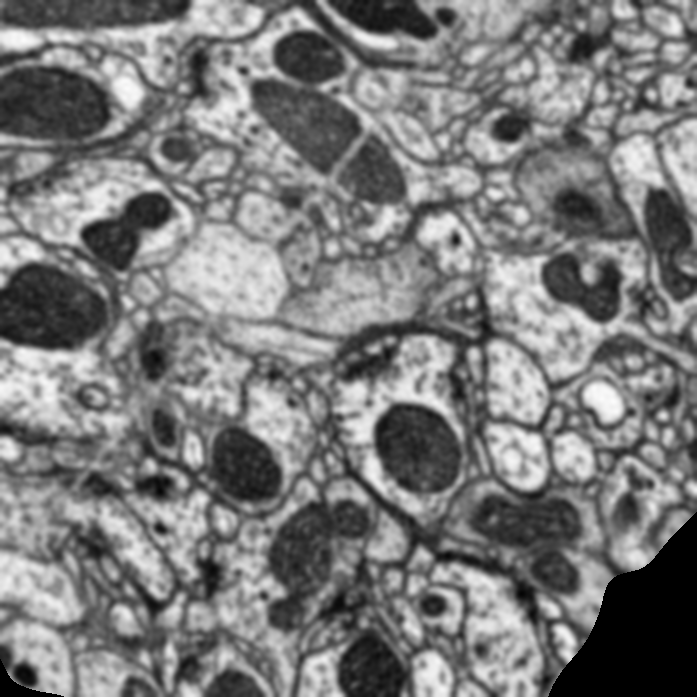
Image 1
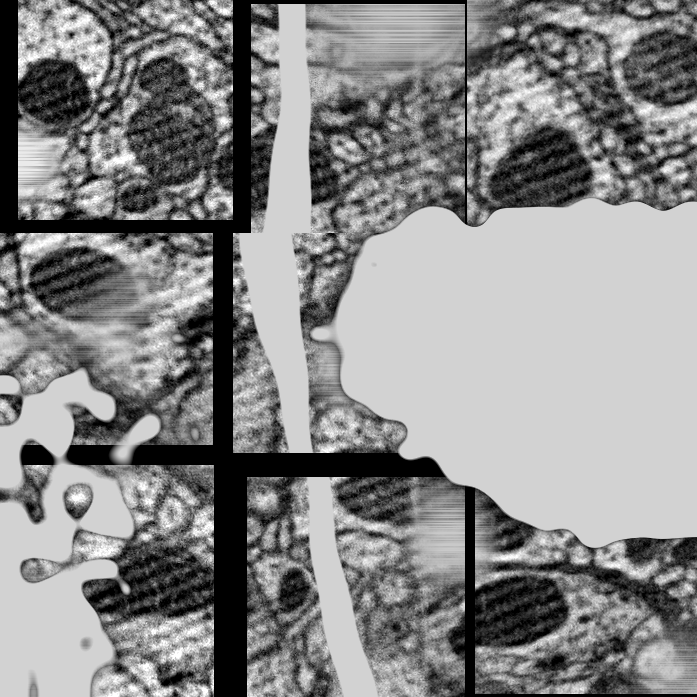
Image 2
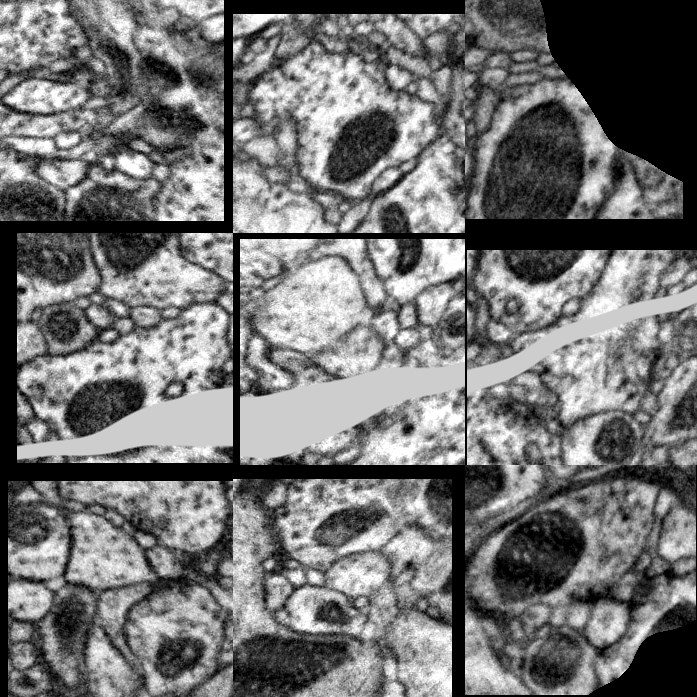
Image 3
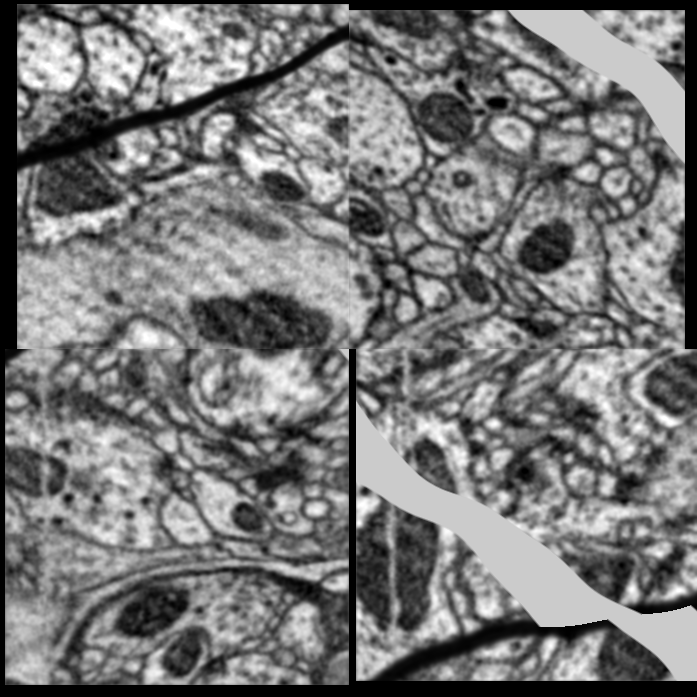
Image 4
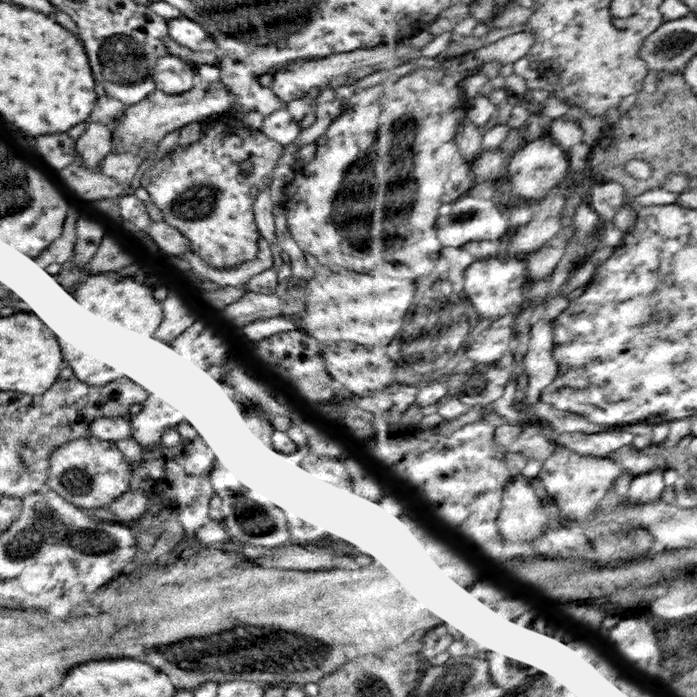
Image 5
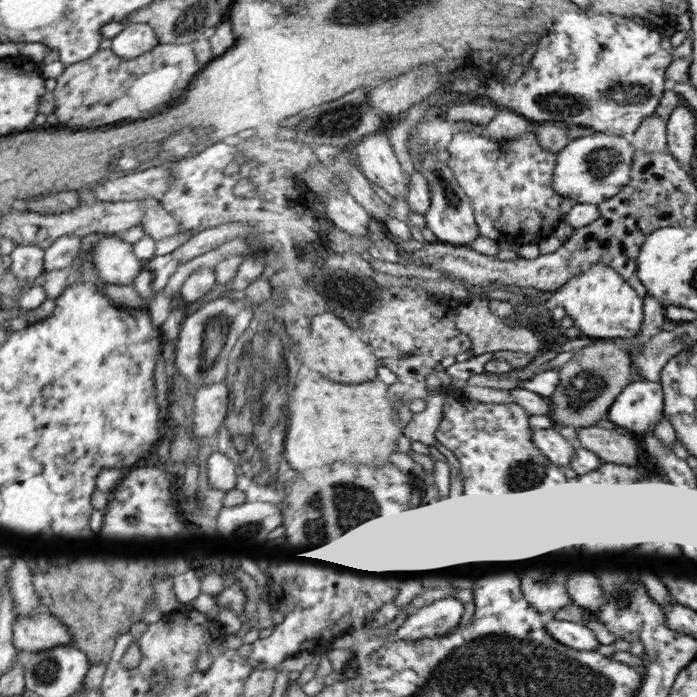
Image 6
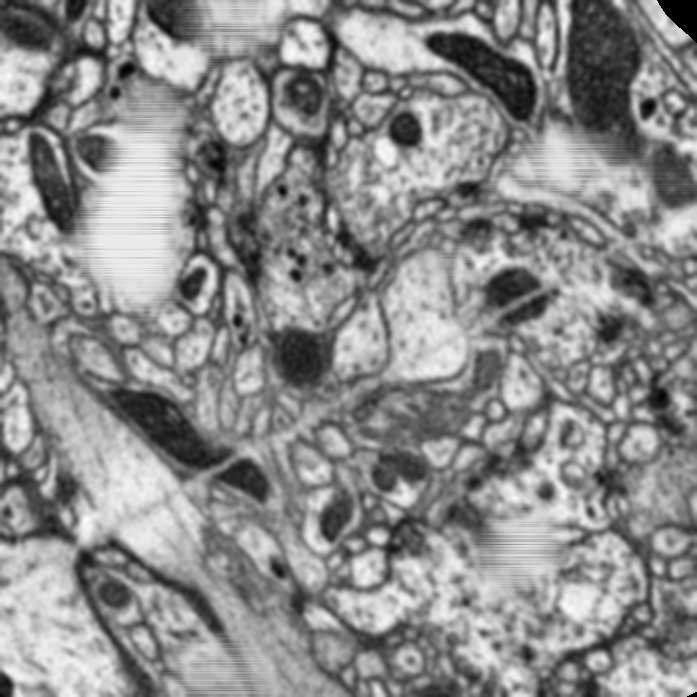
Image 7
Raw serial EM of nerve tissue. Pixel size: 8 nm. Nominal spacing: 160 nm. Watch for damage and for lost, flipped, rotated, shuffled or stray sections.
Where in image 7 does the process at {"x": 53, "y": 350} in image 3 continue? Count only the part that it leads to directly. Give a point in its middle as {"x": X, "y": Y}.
{"x": 301, "y": 105}

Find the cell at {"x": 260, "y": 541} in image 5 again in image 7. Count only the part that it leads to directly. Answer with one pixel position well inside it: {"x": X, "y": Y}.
{"x": 199, "y": 281}

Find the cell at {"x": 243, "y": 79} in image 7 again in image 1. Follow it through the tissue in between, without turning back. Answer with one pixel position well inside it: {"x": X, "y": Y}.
{"x": 517, "y": 389}

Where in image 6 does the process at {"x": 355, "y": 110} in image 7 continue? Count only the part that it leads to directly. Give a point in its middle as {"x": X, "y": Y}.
{"x": 560, "y": 451}

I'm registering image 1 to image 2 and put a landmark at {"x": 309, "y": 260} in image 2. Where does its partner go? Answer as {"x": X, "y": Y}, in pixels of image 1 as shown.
{"x": 291, "y": 380}

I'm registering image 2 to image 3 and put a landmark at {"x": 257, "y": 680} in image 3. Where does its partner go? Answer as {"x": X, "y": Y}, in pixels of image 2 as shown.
{"x": 164, "y": 575}

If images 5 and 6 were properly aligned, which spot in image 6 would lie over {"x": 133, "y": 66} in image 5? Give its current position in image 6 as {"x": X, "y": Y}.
{"x": 610, "y": 584}

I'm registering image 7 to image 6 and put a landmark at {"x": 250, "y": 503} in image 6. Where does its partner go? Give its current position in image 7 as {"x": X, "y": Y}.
{"x": 505, "y": 396}

